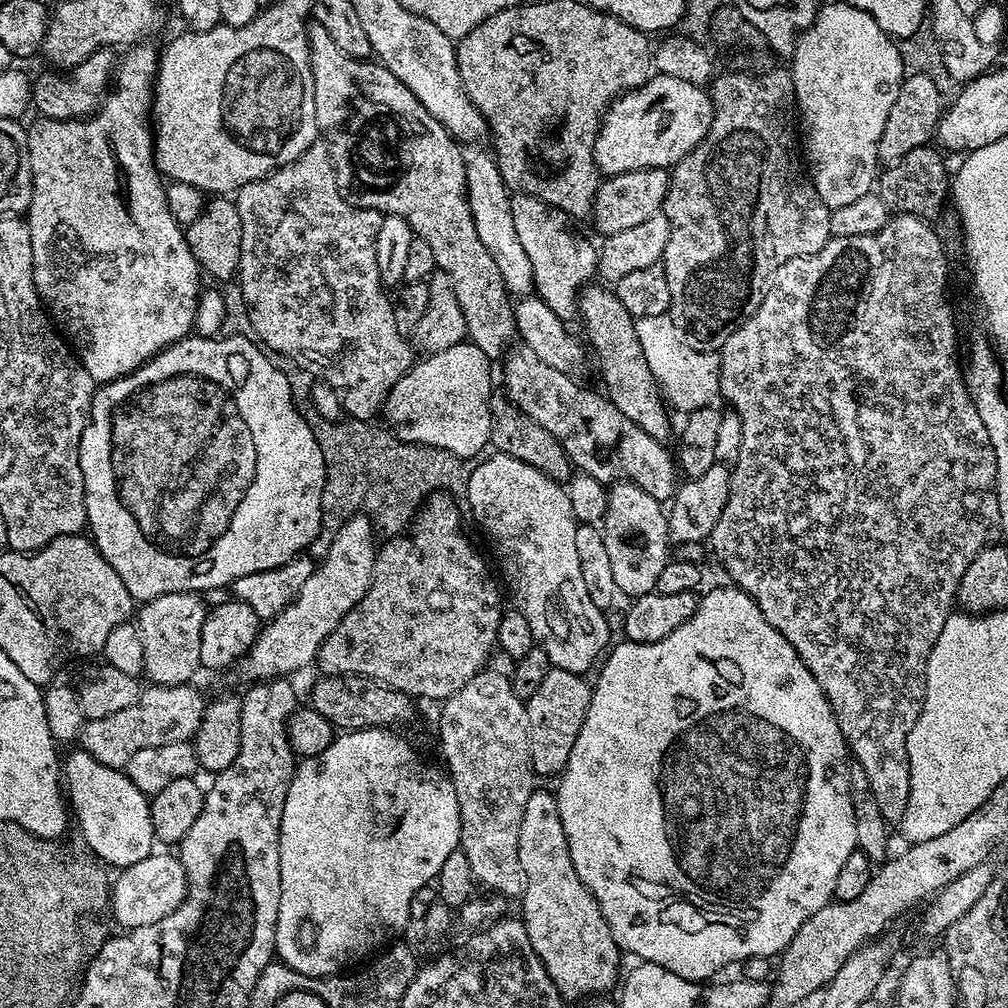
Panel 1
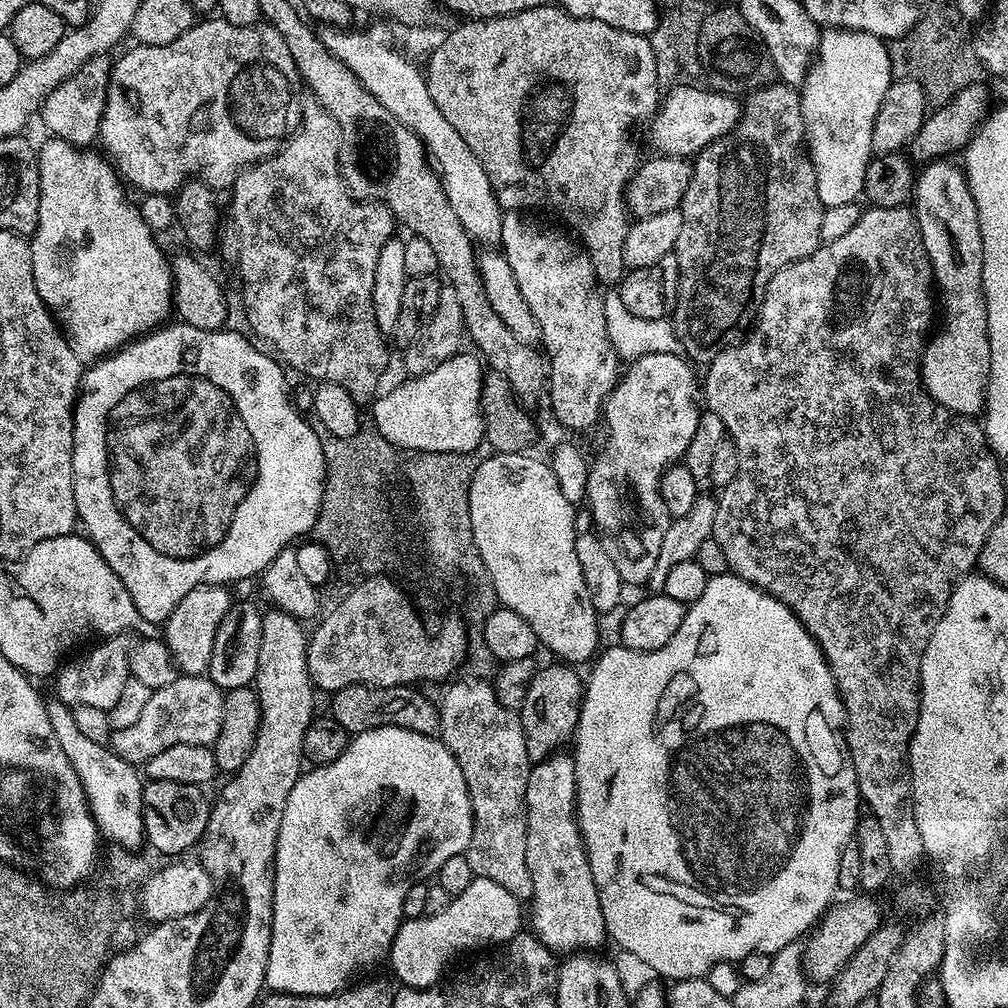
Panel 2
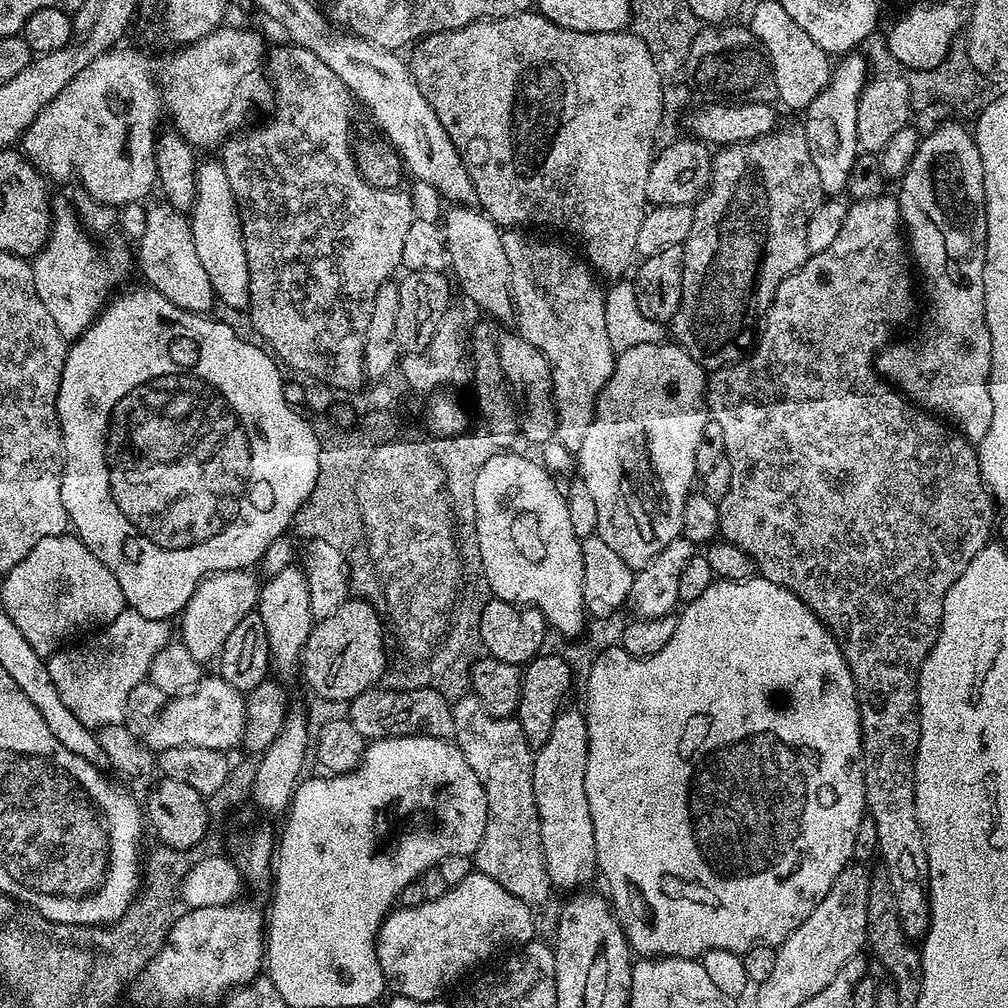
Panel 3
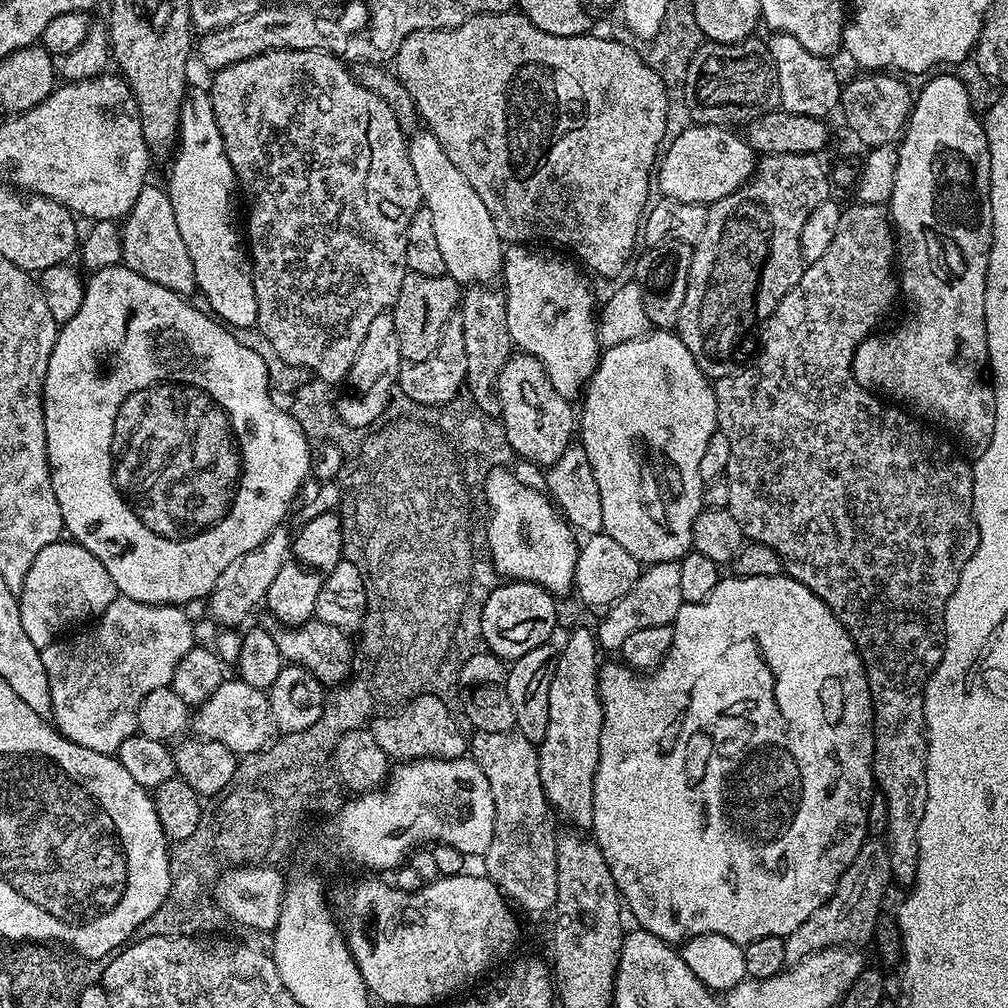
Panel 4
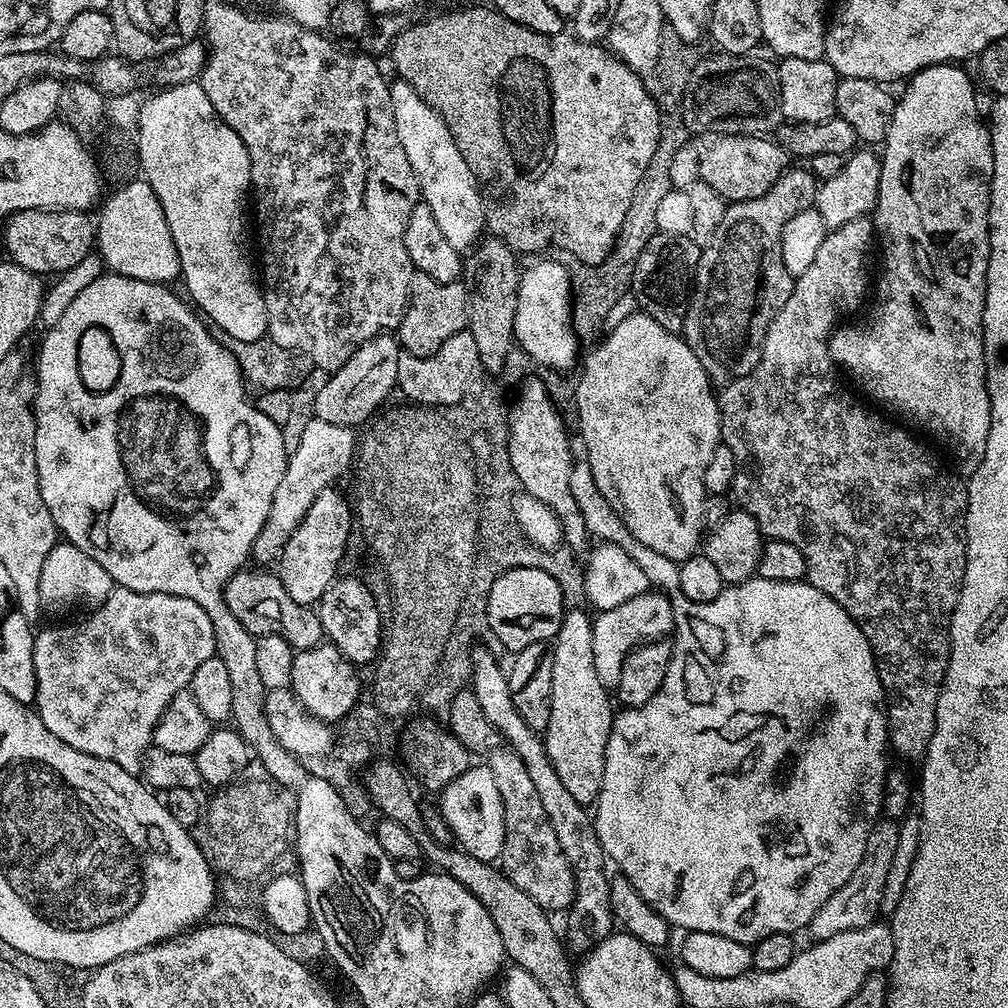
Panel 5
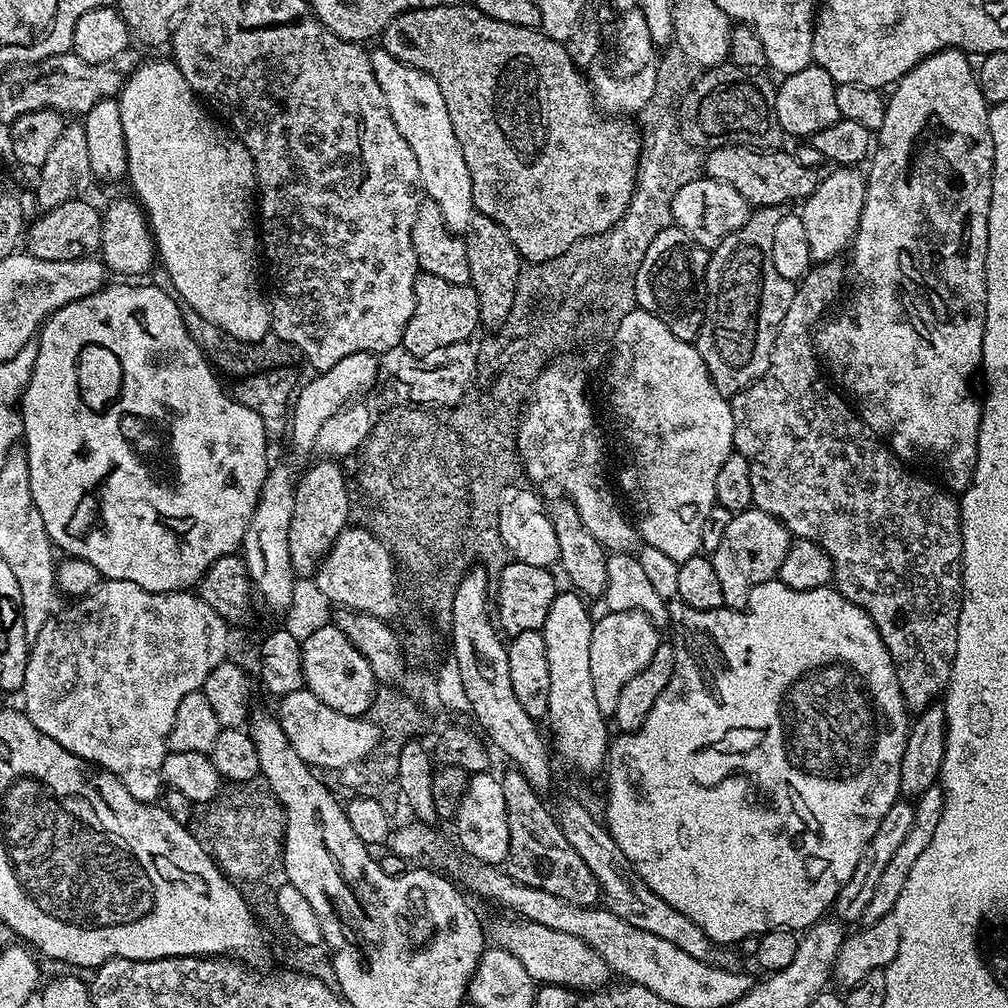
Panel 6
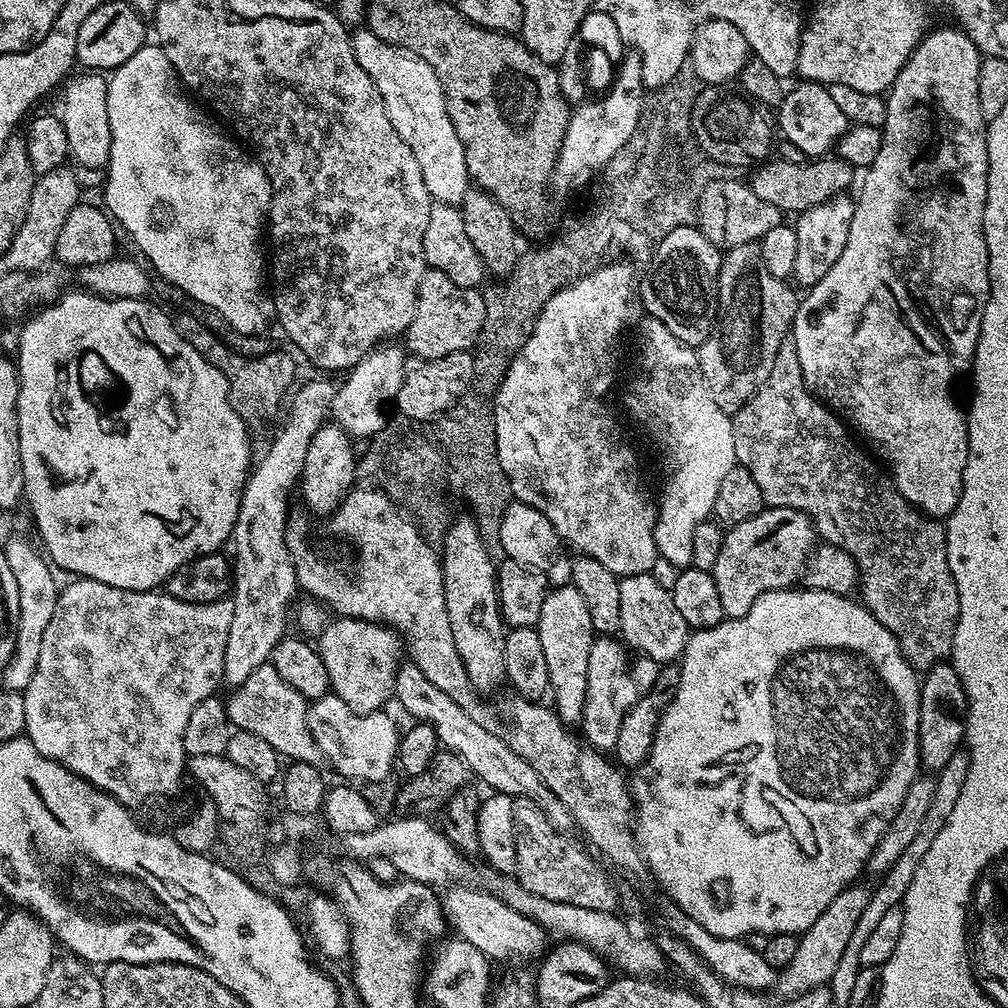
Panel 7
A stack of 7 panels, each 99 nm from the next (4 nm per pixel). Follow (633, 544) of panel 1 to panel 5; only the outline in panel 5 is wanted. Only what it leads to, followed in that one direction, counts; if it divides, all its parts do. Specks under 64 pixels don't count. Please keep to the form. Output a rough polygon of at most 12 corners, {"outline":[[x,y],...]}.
{"outline":[[639,310],[583,357],[602,497],[679,562],[706,528],[720,402]]}

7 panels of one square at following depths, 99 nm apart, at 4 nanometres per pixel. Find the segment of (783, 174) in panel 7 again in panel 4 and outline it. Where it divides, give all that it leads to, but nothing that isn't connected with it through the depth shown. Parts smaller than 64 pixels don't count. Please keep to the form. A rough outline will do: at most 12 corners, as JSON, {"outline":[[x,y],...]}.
{"outline":[[704,124],[671,137],[654,184],[707,206],[751,181],[739,131]]}

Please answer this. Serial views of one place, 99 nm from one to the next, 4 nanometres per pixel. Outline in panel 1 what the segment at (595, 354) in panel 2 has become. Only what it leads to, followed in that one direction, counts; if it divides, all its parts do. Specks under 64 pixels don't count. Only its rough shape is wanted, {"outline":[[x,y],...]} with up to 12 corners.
{"outline":[[536,195],[512,196],[537,296],[557,317],[577,313],[598,250]]}

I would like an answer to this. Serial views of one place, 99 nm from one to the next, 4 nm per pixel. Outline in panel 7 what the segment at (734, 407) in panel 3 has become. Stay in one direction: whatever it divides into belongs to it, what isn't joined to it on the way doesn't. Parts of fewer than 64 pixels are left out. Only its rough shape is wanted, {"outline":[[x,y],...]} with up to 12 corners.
{"outline":[[791,338],[732,416],[737,465],[854,558],[909,666],[947,661],[945,525],[808,391]]}

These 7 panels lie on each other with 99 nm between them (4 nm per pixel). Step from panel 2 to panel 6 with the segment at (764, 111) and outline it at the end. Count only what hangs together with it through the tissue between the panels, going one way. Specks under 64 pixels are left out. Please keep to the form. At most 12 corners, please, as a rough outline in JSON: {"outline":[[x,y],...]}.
{"outline":[[779,207],[711,249],[694,343],[729,398],[766,374],[797,285]]}

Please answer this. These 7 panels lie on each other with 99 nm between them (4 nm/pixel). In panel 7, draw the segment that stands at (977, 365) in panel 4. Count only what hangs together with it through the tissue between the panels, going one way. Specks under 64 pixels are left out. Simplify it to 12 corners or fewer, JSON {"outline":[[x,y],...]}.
{"outline":[[982,53],[886,96],[808,391],[929,518],[958,506],[990,294]]}

